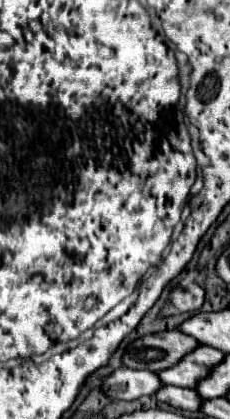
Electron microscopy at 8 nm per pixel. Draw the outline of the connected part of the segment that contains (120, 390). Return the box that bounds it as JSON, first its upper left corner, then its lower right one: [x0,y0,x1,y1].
[101,369,163,401]

